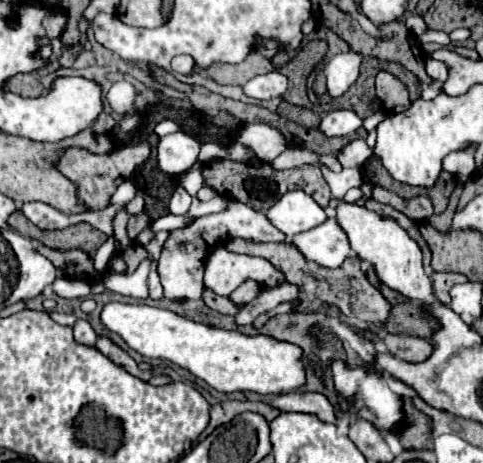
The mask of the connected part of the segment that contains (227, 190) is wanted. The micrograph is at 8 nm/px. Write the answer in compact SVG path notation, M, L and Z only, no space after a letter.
M211 160L203 164L203 184L209 188L215 188L223 198L239 200L247 206L251 206L257 212L269 210L285 192L301 188L309 196L315 198L319 206L327 206L329 202L329 186L323 178L323 172L319 166L301 166L291 170L275 170L267 162L231 162L231 160Z

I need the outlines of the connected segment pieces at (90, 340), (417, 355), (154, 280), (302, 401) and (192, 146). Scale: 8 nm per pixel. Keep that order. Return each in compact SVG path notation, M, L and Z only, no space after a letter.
M79 318L79 320L75 322L73 330L75 330L75 340L77 340L77 342L87 344L87 346L95 346L97 334L95 334L95 330L91 328L91 324L89 324L87 320L81 320L81 318Z
M387 334L383 338L383 344L387 350L407 362L421 362L431 354L431 344L417 336L405 336L405 334Z
M153 260L151 272L149 272L149 296L151 296L153 300L157 300L157 298L163 296L163 288L161 288L159 274L157 274L157 260Z
M289 392L271 402L281 412L307 412L319 416L323 422L337 422L337 414L329 398L321 392Z
M181 130L163 136L157 142L157 162L159 170L165 174L179 176L187 172L197 162L197 156L199 156L199 142Z

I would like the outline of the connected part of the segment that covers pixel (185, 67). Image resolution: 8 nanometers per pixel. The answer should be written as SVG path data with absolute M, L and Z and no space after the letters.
M181 54L181 56L175 56L175 58L173 58L171 70L173 70L175 74L189 74L189 72L191 72L191 64L193 64L191 56Z

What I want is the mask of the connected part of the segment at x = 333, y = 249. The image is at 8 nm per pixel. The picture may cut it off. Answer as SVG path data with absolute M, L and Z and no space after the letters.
M329 216L313 230L297 234L293 244L307 260L313 260L327 268L339 268L353 254L349 238L335 216Z

